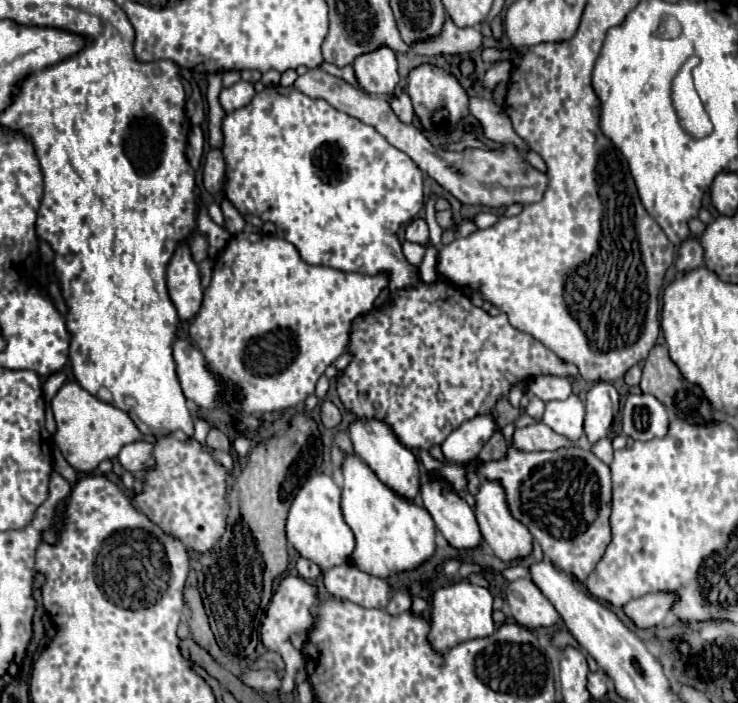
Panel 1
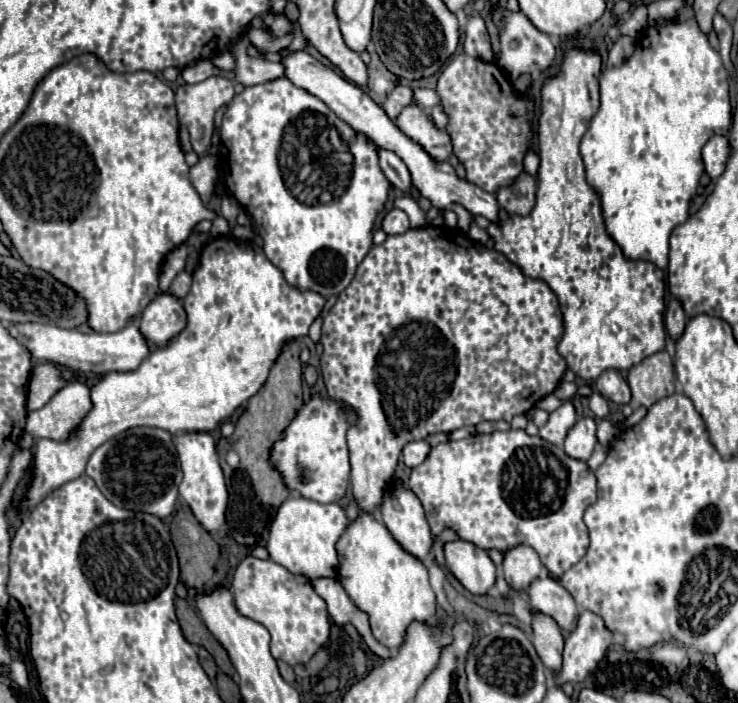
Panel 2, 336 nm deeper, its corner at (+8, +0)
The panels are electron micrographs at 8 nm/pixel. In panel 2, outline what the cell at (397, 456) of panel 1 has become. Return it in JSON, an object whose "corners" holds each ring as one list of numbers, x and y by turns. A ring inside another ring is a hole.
{"corners":[[400,484,402,500,394,496,384,496,382,502,382,520,392,534,392,538,414,558,426,560,428,552,432,550,432,534,424,516,424,508,420,500]]}

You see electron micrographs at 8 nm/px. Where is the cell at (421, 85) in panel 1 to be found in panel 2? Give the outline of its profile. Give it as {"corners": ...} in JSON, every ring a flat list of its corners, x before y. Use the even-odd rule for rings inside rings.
{"corners":[[418,104,406,106,394,124,402,130,402,134,412,138,412,142,420,144,432,160,444,162,452,154,450,136,444,130,438,130]]}

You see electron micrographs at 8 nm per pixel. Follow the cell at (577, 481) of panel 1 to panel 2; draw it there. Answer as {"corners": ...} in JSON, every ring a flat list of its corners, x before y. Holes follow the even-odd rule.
{"corners":[[524,430,476,434,458,442,445,442,447,439,445,433,430,436,427,441,434,448,420,466,412,468,408,478,408,488,418,496,434,536,450,528,460,540,472,542,482,550,496,548,500,552,526,544,538,552,542,564,556,578,586,554,588,528,582,516,584,510,596,502,596,478,586,462,570,458,564,448,550,444,540,436,528,436]]}

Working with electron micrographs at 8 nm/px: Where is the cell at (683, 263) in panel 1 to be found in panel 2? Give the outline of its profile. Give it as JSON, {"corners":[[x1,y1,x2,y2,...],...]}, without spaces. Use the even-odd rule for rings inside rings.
{"corners":[[670,300,668,302,668,310,666,310,666,320,664,322,666,322,668,334,676,342,680,338,680,334,684,332,684,326,686,326,686,314,684,314,684,310,682,310,678,300]]}

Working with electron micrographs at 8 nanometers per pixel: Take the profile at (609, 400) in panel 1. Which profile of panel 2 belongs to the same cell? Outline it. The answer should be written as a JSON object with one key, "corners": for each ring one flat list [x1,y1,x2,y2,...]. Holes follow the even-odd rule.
{"corners":[[580,418,568,432,564,440,564,450,570,458,588,460,596,446,596,422,592,418]]}

